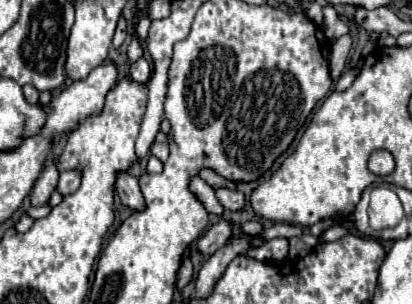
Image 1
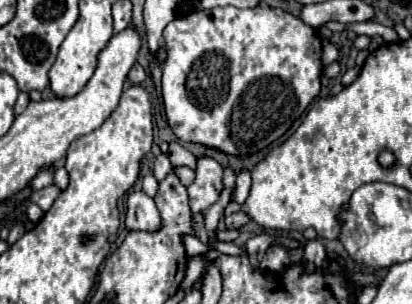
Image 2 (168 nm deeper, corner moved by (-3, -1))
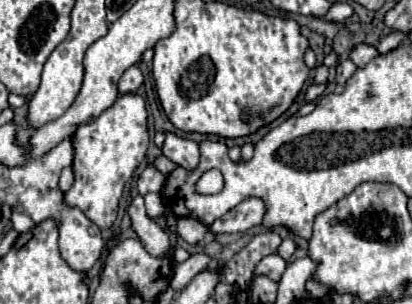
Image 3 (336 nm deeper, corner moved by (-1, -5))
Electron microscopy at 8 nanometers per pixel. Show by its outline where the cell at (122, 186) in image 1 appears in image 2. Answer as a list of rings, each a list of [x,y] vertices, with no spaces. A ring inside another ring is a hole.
[[[142,190],[132,192],[128,196],[128,208],[126,208],[126,228],[128,230],[146,230],[146,232],[158,232],[162,228],[160,212],[150,196],[146,196]]]

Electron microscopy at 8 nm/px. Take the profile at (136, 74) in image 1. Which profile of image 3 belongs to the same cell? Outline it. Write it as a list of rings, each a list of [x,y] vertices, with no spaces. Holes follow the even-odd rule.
[[[138,66],[128,68],[128,70],[122,74],[120,82],[118,82],[118,90],[120,90],[120,94],[136,92],[140,86],[142,86],[142,72],[140,72]]]

